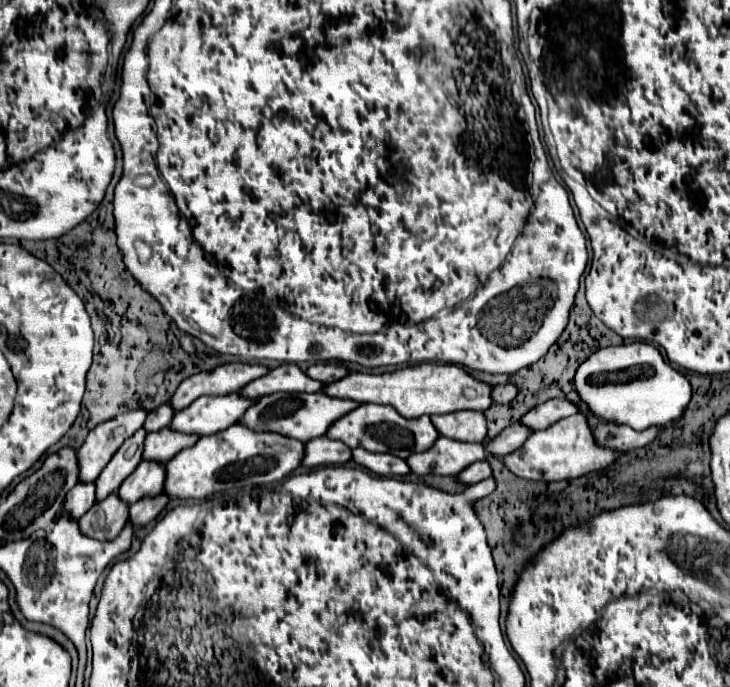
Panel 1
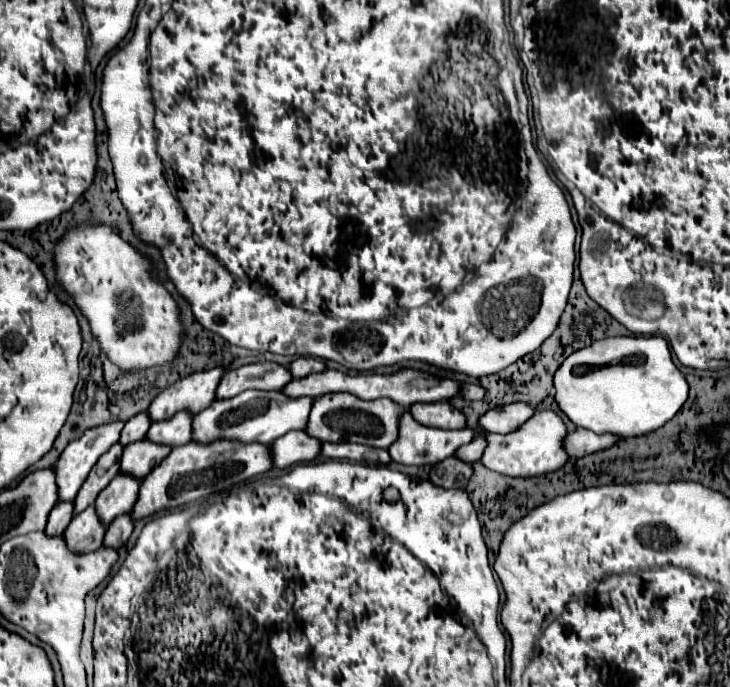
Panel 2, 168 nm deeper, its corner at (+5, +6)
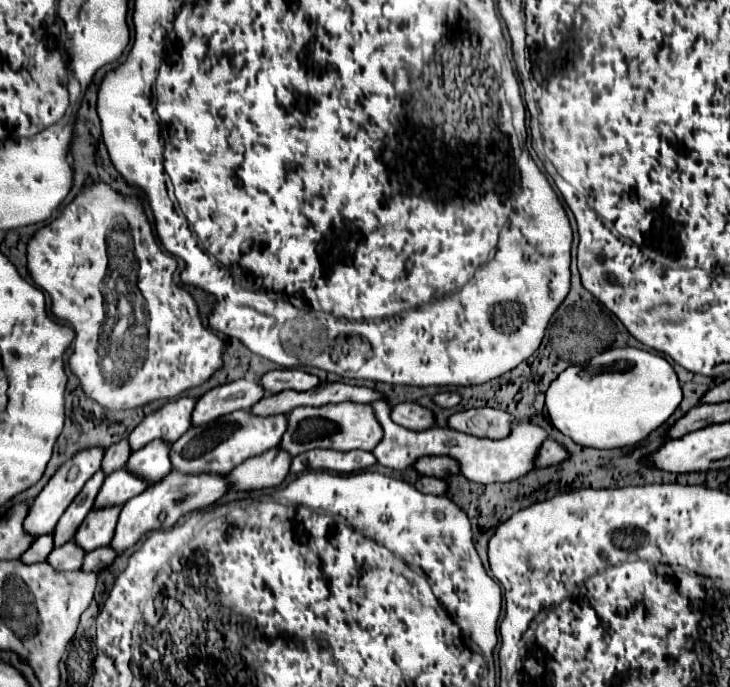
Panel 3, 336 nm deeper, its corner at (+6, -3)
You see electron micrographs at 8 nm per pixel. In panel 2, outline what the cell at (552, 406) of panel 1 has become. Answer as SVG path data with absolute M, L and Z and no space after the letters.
M510 403L506 407L496 407L494 411L488 411L480 419L480 427L490 433L510 433L524 425L536 409L530 403Z

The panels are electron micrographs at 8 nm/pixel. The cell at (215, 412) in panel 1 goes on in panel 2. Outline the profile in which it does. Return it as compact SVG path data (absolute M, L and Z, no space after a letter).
M178 411L174 417L166 421L154 421L146 437L154 443L162 443L170 447L190 443L192 441L192 419L194 419L194 413Z

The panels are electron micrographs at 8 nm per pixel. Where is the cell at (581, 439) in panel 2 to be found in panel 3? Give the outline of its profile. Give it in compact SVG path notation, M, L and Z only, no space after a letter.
M545 438L545 442L541 444L541 448L535 456L535 468L545 468L551 464L557 464L563 458L567 458L565 448L561 444L557 444L553 438Z

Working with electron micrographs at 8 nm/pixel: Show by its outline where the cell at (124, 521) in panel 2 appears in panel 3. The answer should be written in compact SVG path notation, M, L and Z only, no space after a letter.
M109 546L97 548L97 550L89 552L89 554L85 554L81 570L85 570L85 572L101 572L101 570L105 570L115 560L115 556L117 554Z

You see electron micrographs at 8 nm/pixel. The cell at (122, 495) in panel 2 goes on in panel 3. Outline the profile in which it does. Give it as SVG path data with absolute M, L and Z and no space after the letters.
M101 508L101 510L91 510L91 514L83 520L83 524L77 528L73 542L83 550L91 552L101 546L107 546L109 540L113 538L113 528L117 524L121 508Z

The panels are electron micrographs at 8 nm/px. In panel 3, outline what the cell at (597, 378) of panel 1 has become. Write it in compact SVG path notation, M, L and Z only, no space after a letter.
M613 348L601 352L587 364L587 374L595 374L591 382L581 378L581 366L569 366L551 382L547 390L547 412L553 426L569 436L573 442L589 448L623 448L633 446L639 440L647 438L655 428L659 428L679 406L683 394L671 364L659 356L639 348Z

